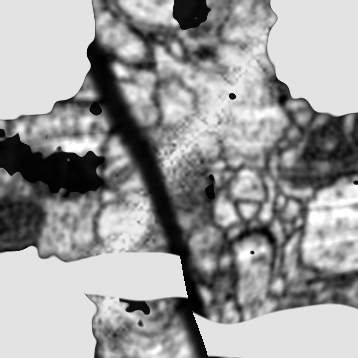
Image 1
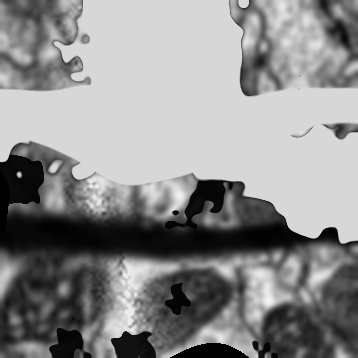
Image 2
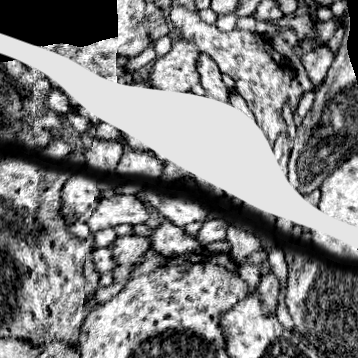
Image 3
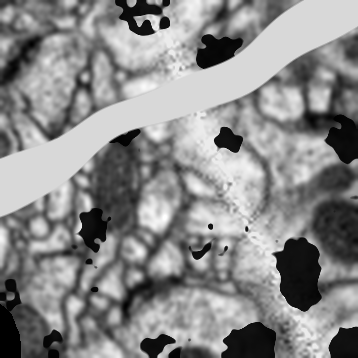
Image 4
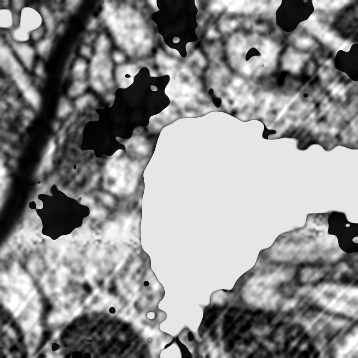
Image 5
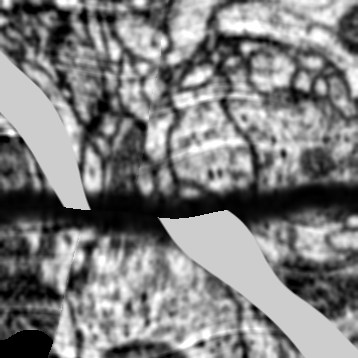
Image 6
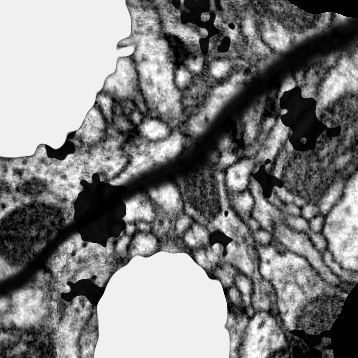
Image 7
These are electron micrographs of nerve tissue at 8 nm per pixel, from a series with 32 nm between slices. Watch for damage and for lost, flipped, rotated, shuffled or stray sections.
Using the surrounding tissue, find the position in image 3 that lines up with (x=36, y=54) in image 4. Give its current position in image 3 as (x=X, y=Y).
(x=261, y=50)

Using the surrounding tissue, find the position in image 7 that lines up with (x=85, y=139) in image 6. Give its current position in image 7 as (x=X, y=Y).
(x=249, y=161)

